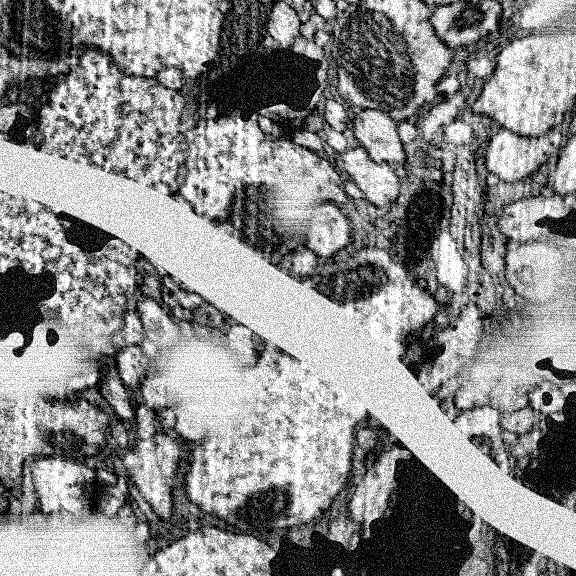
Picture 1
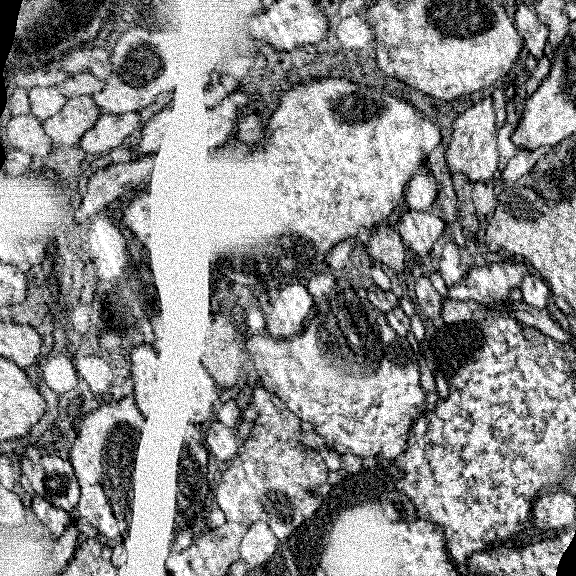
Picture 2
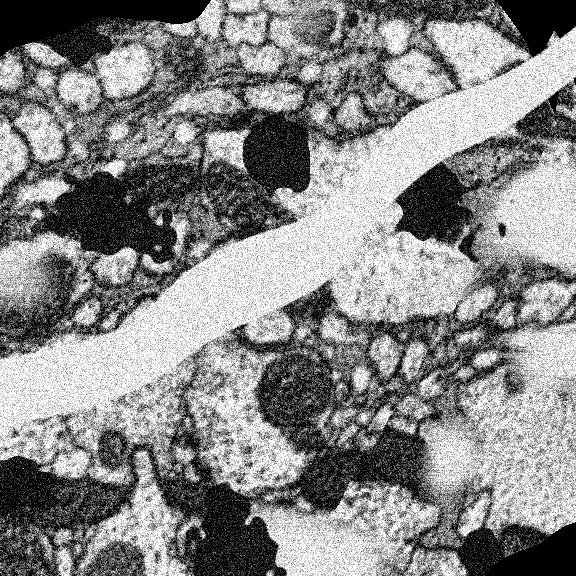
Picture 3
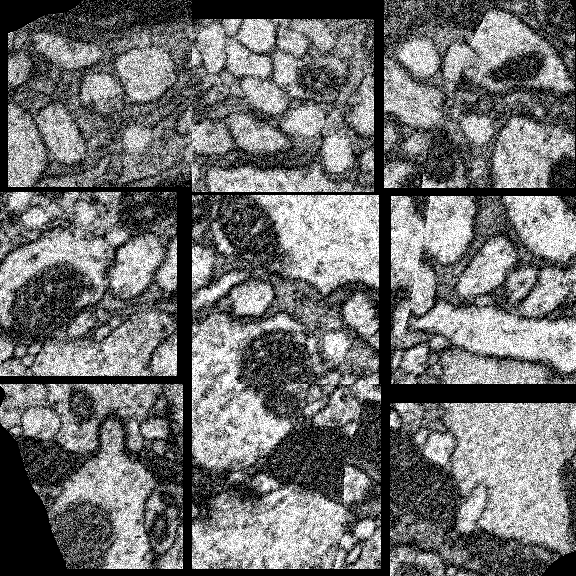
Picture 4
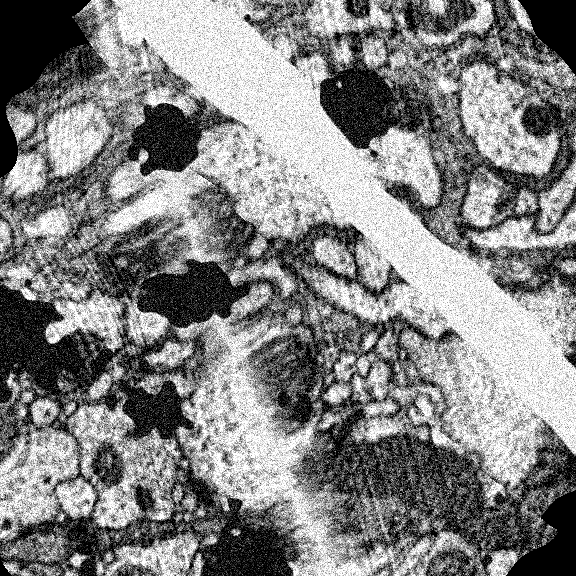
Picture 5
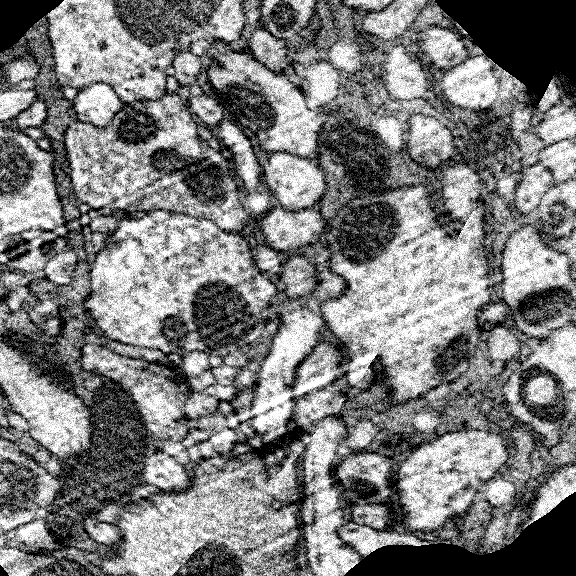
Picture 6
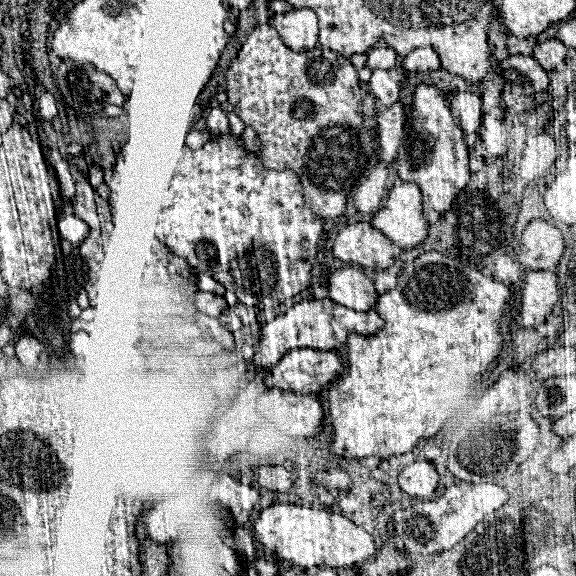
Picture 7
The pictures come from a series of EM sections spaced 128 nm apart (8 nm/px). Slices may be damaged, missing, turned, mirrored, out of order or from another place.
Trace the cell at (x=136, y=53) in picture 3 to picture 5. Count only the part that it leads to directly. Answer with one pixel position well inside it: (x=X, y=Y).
(x=78, y=137)

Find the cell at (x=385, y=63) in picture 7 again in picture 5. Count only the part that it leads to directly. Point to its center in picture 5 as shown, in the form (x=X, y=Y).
(x=42, y=411)

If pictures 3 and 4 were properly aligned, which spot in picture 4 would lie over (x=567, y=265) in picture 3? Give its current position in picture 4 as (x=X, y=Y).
(x=559, y=256)

